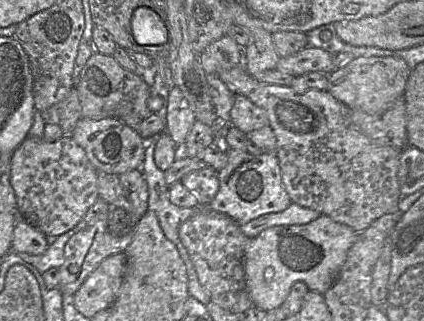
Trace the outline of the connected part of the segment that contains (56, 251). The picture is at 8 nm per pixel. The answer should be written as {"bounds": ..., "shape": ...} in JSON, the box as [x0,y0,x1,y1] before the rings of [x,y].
{"bounds":[17,221,88,275],"shape":[[[80,221],[73,229],[56,237],[56,240],[48,245],[43,254],[30,255],[26,253],[18,253],[17,255],[25,262],[30,263],[38,272],[43,275],[51,268],[59,268],[64,261],[64,248],[68,240],[77,232],[88,227],[85,221]]]}

